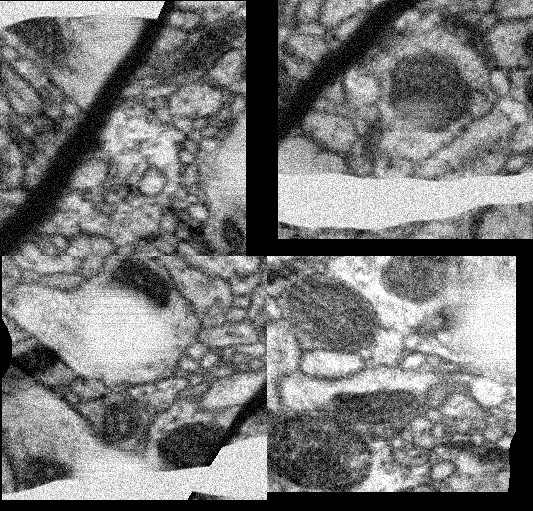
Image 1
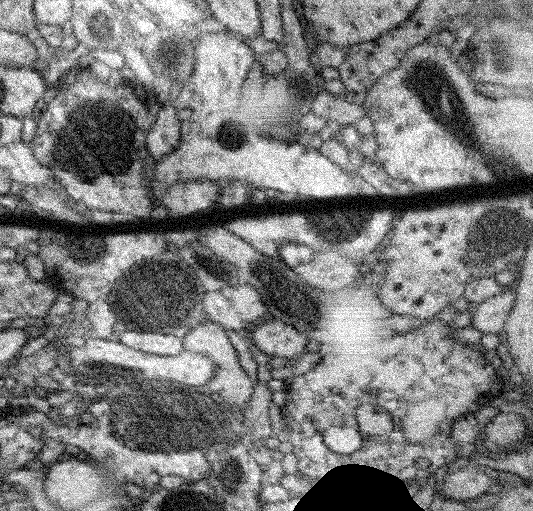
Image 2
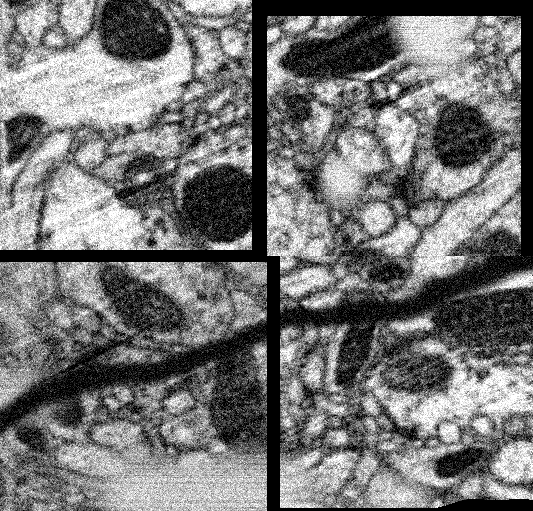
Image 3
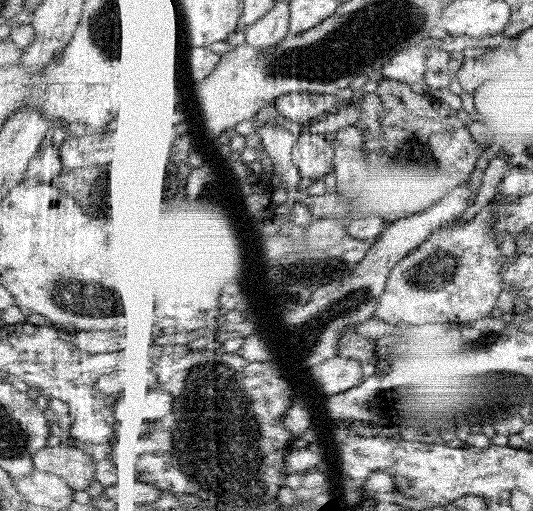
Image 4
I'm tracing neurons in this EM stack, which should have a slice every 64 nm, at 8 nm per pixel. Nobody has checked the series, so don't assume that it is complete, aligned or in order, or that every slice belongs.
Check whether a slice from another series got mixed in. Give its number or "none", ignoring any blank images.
none

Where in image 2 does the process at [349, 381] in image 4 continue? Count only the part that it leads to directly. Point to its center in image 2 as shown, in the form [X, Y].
[152, 343]

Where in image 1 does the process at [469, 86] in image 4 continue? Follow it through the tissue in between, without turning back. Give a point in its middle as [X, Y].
[527, 2]

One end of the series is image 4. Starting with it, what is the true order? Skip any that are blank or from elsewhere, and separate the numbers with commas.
4, 3, 1, 2

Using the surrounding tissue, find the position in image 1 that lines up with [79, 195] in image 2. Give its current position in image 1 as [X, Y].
[440, 145]

